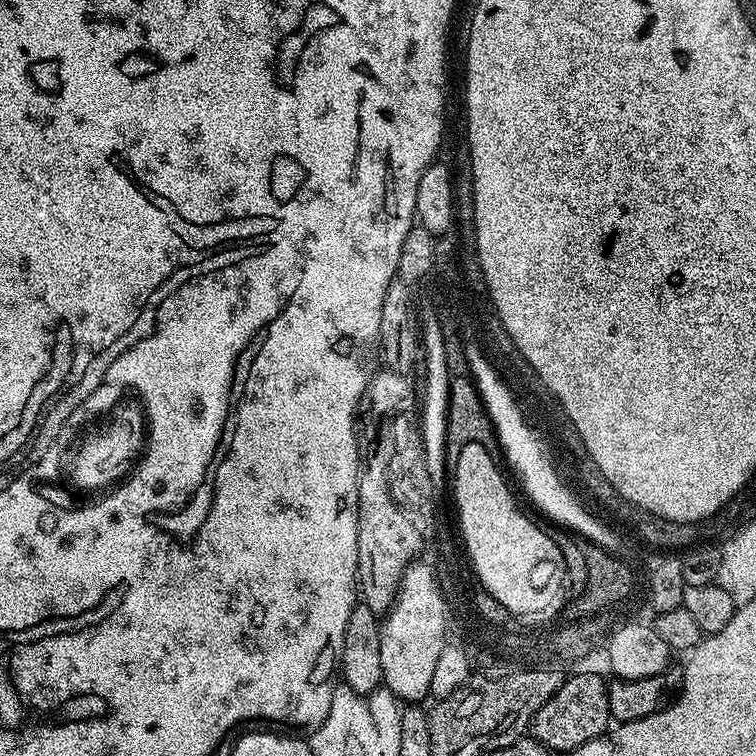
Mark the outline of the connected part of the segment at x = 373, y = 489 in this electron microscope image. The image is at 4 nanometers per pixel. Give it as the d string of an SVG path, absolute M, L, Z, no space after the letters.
M361 467L358 482L358 592L362 602L378 614L387 613L396 601L396 592L400 588L400 579L409 564L417 559L420 552L422 535L417 521L407 516L396 505L397 497L393 489L388 489L390 472L387 467Z

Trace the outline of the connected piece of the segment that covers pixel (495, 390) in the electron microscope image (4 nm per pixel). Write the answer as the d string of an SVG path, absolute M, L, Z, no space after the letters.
M470 352L470 355L464 358L464 362L465 365L468 365L469 370L467 369L467 371L471 379L474 380L476 389L479 390L479 396L487 408L487 414L495 426L499 449L502 452L504 450L509 464L514 466L529 498L552 521L580 534L579 537L595 540L602 536L601 527L595 513L584 510L573 491L567 489L563 482L559 480L553 459L548 458L539 438L530 428L532 427L531 423L521 412L511 388L500 384L492 376L492 372L488 371L487 364L484 364L484 360L481 360L476 352Z

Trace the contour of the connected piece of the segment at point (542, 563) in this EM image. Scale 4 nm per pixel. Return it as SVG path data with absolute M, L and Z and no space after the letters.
M477 444L462 446L462 454L458 454L458 462L450 476L451 486L453 484L456 487L454 506L462 513L462 534L469 539L470 558L477 566L478 578L482 578L485 586L492 588L492 593L500 596L502 603L508 604L510 610L520 616L535 616L551 605L566 560L560 553L559 546L516 505L516 500L496 465L496 458L493 453Z

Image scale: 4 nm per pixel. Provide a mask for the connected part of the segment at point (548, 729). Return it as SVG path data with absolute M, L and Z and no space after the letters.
M580 672L563 681L532 720L531 735L553 753L566 754L609 731L608 684L596 672Z

